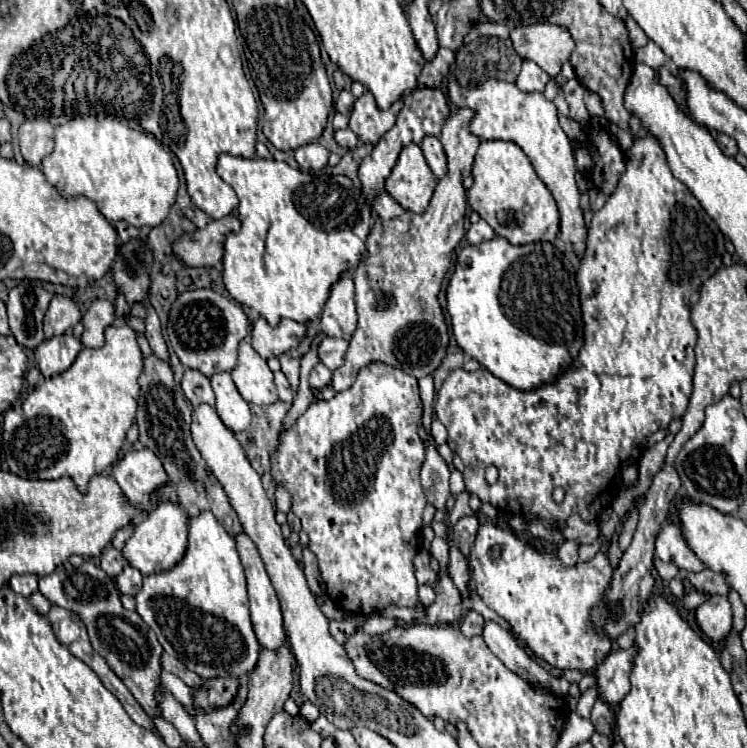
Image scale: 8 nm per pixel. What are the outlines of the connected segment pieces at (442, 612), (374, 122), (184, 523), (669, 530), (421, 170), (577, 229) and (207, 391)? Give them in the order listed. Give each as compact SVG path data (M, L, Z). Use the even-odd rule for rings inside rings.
M449 566L443 568L443 574L439 578L435 592L437 592L437 598L435 598L433 606L427 608L427 624L457 622L463 616L463 606L461 606L461 594L459 594L453 578L449 576Z
M365 92L353 104L353 110L351 110L351 116L349 116L349 128L357 134L357 138L361 142L377 144L381 140L381 136L387 130L393 128L401 106L403 106L403 100L395 102L389 110L383 112L383 110L377 108L373 94Z
M165 500L137 522L137 528L135 528L133 536L127 540L123 554L131 566L141 570L143 576L149 576L155 572L165 572L165 570L173 568L177 562L181 562L181 558L185 556L187 534L189 534L187 512L181 508L179 502Z
M677 524L661 526L655 538L655 556L663 562L675 562L675 566L685 572L701 572L705 568L703 562L689 550L681 534L681 526Z
M417 144L405 146L391 174L385 178L385 190L411 212L421 214L433 196L437 178L425 162L425 156Z
M455 78L449 80L447 84L447 96L449 102L453 104L453 108L473 108L475 110L475 118L469 122L469 130L479 136L481 140L511 140L517 146L521 146L521 150L527 154L527 158L531 160L537 176L543 180L543 184L549 188L549 192L553 194L557 206L559 206L559 216L561 216L561 226L559 226L559 238L563 240L565 248L573 254L577 254L579 258L585 252L585 240L587 240L587 226L583 220L583 210L579 206L579 198L581 192L575 184L575 158L573 158L573 144L567 138L567 134L563 132L563 128L559 126L559 116L557 116L557 108L551 100L547 100L543 96L543 92L521 92L515 84L509 82L501 82L501 80L487 80L485 84L481 84L479 88L461 88L457 84Z
M187 368L185 370L185 376L181 380L181 388L187 396L187 400L193 404L193 406L199 406L199 404L209 404L209 406L215 406L215 394L213 394L213 388L211 388L211 382L205 374L201 374L199 370L191 370Z

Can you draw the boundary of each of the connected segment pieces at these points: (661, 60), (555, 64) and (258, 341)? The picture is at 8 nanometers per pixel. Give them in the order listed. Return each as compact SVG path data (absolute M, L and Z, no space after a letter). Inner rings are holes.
M649 40L643 48L639 48L635 52L635 58L637 58L637 62L643 62L643 64L647 64L651 68L661 68L667 62L667 56L663 54L663 50L653 40Z
M533 24L521 26L511 32L515 52L521 58L537 62L551 78L561 72L561 66L569 60L575 42L565 26L557 24Z
M259 318L253 324L253 348L263 356L279 356L291 348L297 348L305 338L307 326L297 324L293 320L281 320L277 328L271 328L265 318Z

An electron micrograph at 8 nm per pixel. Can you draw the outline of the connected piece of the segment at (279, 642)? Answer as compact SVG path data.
M237 534L235 538L237 542L237 552L241 556L241 564L245 568L245 576L247 576L247 590L249 590L249 604L251 604L251 622L253 622L253 630L259 638L259 644L267 650L279 650L285 642L287 642L287 634L283 628L283 616L281 616L281 608L279 608L279 600L275 594L275 588L269 580L269 574L265 570L265 564L257 552L257 546L249 540L247 534Z

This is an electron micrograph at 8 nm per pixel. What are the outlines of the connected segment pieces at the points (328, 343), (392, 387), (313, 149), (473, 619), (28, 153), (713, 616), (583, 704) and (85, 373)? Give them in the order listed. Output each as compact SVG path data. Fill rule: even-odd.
M323 338L321 344L317 346L317 352L319 352L319 360L329 368L329 370L335 370L341 366L343 362L343 356L345 356L345 350L347 350L347 340L343 338Z
M371 362L365 368L359 370L357 380L353 386L345 392L339 392L333 400L317 400L313 402L305 414L301 414L291 428L283 428L279 434L279 446L271 454L271 476L273 480L289 490L291 494L291 510L301 518L303 530L309 536L309 550L319 560L319 572L327 586L327 596L341 606L345 612L351 614L371 614L375 610L383 610L389 604L395 606L415 606L419 602L417 596L417 580L413 570L413 558L419 552L419 534L423 524L423 508L427 504L427 498L423 494L421 482L419 482L419 470L425 462L425 444L419 436L419 422L421 422L421 398L419 398L419 386L415 378L409 378L403 370L397 370L393 366L385 366L383 362Z
M311 142L295 150L295 160L299 162L301 170L307 172L321 170L323 166L327 166L327 158L329 158L329 150L325 150L319 142Z
M470 610L466 615L460 624L461 634L467 637L481 635L482 622L483 626L485 625L482 615L474 610Z
M45 120L23 122L21 128L19 128L19 148L21 148L21 154L23 154L25 162L29 162L31 166L41 166L43 158L53 152L53 126Z
M707 596L707 600L693 610L701 632L713 640L723 640L731 630L731 604L727 596Z
M597 686L585 690L585 692L581 694L579 702L577 702L575 712L577 712L579 716L591 716L591 708L593 708L593 704L595 704L597 698L599 698L599 688L597 688Z
M111 324L105 334L103 348L83 348L77 360L59 376L39 384L19 408L9 408L3 416L3 454L13 474L31 480L57 480L71 476L83 490L91 476L105 472L119 458L125 434L135 420L139 376L143 372L143 354L135 332L127 324Z

